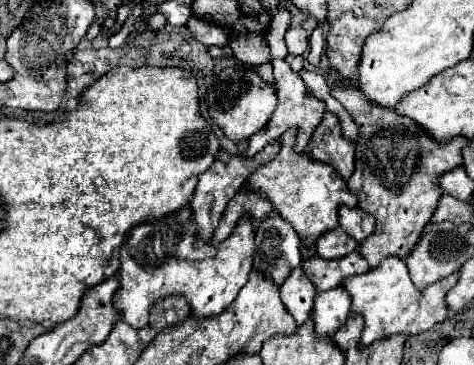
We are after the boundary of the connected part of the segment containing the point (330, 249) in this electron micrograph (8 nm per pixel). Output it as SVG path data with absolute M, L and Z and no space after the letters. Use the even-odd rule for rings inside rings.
M342 227L322 233L316 243L316 255L322 259L340 259L352 253L354 249L356 249L356 241Z

